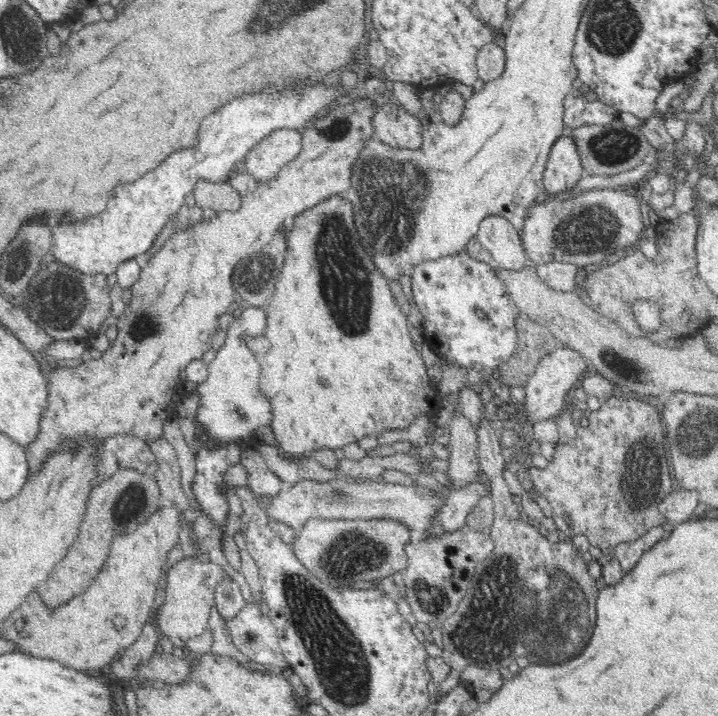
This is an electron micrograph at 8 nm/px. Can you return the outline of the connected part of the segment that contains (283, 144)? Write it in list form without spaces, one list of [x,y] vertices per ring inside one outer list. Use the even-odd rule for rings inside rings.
[[[282,128],[272,131],[245,157],[247,173],[258,182],[274,179],[280,170],[298,157],[302,149],[301,132]]]

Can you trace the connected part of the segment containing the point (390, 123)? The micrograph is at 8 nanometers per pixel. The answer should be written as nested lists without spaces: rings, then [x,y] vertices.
[[[387,99],[376,108],[372,124],[374,137],[391,148],[421,149],[425,119],[410,114],[397,101]]]

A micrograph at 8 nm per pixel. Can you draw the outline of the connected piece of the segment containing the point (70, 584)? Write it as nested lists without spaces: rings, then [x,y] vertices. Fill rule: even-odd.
[[[120,469],[92,487],[77,540],[56,564],[46,584],[38,588],[38,594],[44,600],[43,603],[52,610],[52,608],[58,608],[60,604],[66,604],[82,590],[86,590],[102,570],[109,556],[110,543],[113,539],[118,535],[136,531],[138,526],[162,506],[162,502],[163,497],[160,495],[154,475],[138,473],[134,469]]]

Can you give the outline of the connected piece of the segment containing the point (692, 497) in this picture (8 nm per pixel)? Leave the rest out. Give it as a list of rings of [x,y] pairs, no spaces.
[[[682,488],[670,490],[666,498],[657,503],[658,510],[674,524],[682,524],[692,518],[694,510],[699,503],[698,492],[695,490],[684,490]]]

